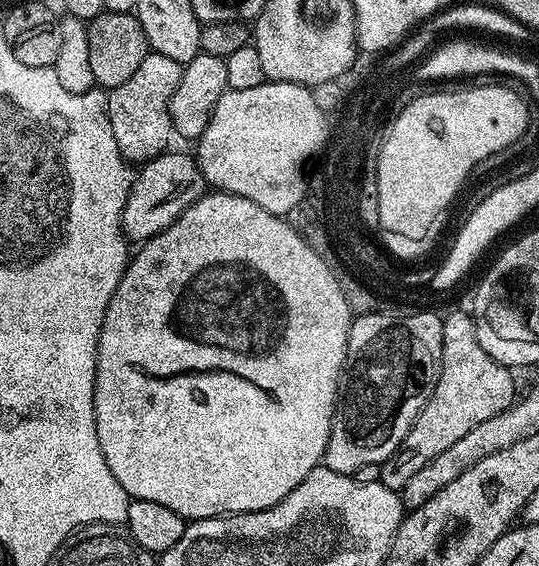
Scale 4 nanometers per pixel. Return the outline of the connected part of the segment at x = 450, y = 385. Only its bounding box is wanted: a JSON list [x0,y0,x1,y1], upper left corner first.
[380,311,516,493]

